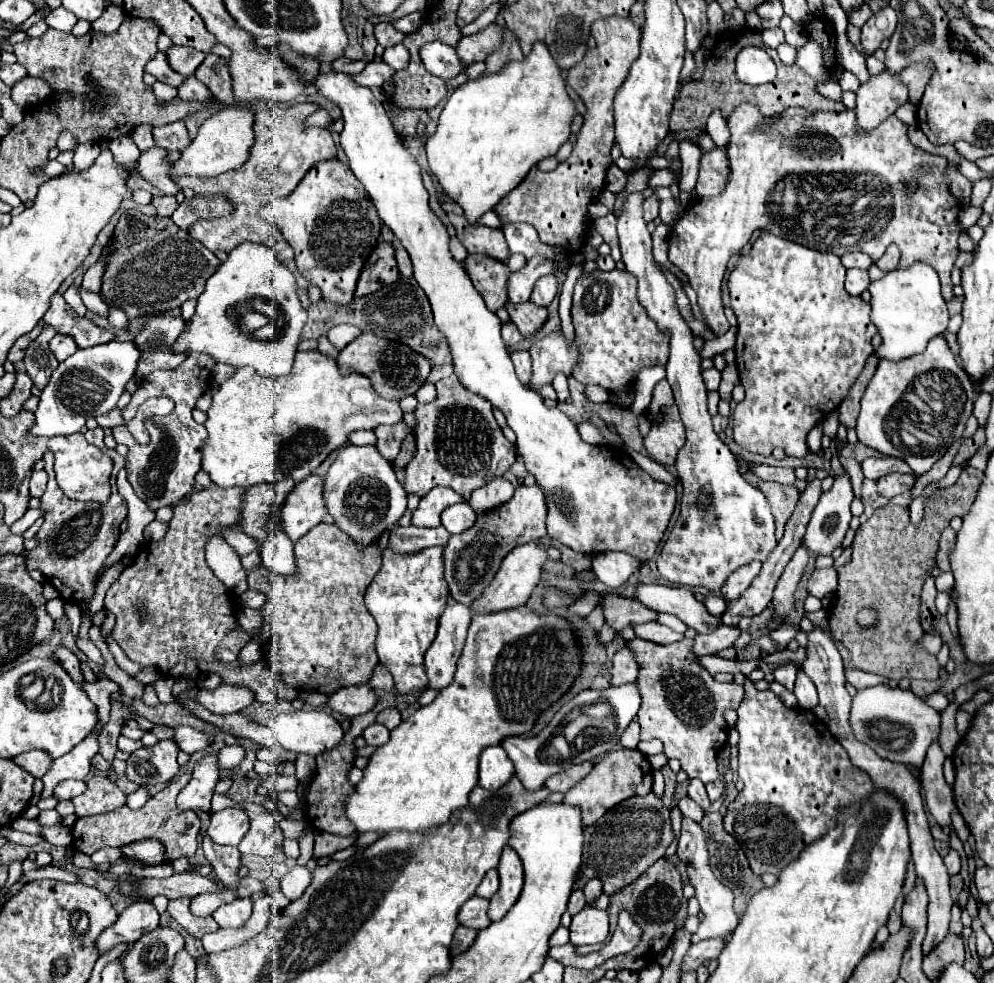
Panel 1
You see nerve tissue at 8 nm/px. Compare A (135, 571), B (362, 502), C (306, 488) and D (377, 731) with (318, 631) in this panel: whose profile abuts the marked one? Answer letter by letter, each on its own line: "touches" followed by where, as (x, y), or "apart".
A: touches (279, 677)
B: touches (350, 535)
C: touches (310, 529)
D: apart

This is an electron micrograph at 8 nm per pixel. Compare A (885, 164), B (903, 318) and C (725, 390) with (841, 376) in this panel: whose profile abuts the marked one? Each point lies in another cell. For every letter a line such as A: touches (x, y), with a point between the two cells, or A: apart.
A: touches (800, 244)
B: touches (870, 318)
C: touches (738, 372)

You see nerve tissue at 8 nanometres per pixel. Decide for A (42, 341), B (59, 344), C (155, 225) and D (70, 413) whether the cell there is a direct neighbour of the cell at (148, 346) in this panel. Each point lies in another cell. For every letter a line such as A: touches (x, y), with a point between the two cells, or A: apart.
A: apart
B: apart
C: touches (158, 312)
D: touches (138, 357)

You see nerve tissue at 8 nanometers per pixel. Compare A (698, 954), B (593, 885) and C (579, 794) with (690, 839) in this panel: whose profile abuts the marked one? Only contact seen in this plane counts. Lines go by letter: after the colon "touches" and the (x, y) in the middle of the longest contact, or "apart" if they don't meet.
A: touches (710, 938)
B: apart
C: apart

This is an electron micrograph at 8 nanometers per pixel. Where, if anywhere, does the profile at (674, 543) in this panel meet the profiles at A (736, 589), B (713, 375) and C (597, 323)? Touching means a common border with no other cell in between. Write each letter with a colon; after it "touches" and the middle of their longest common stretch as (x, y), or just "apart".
A: touches (735, 570)
B: touches (703, 381)
C: touches (649, 314)

